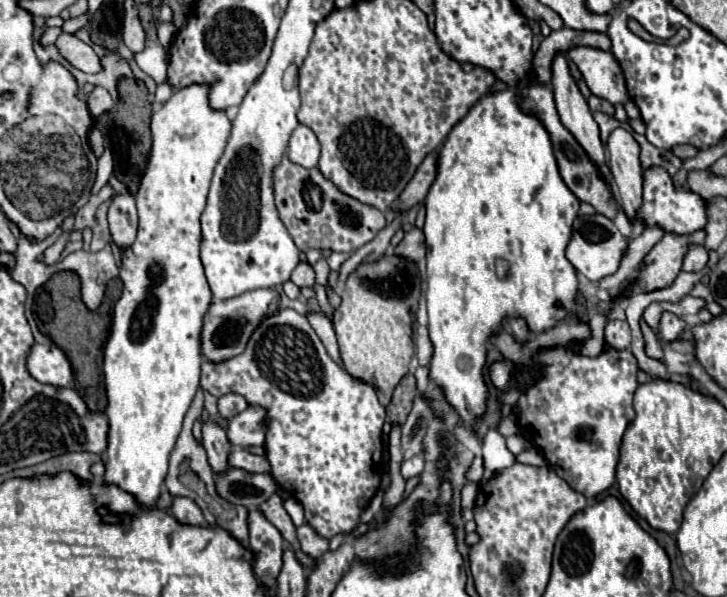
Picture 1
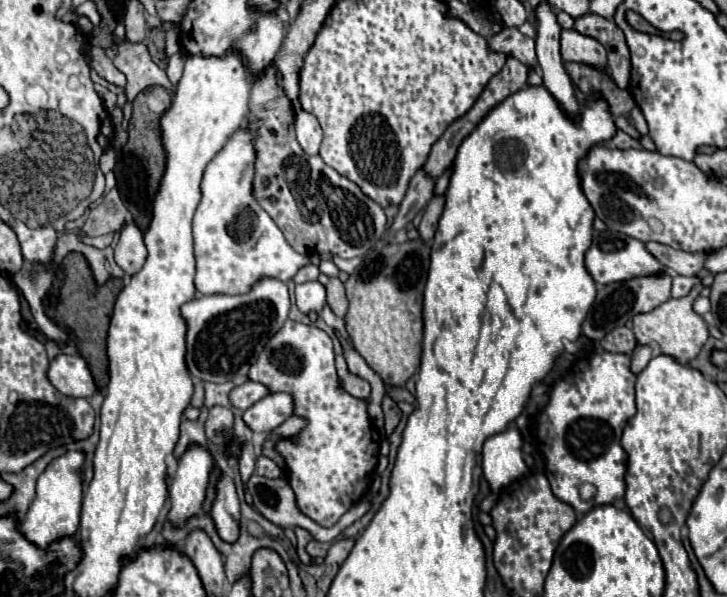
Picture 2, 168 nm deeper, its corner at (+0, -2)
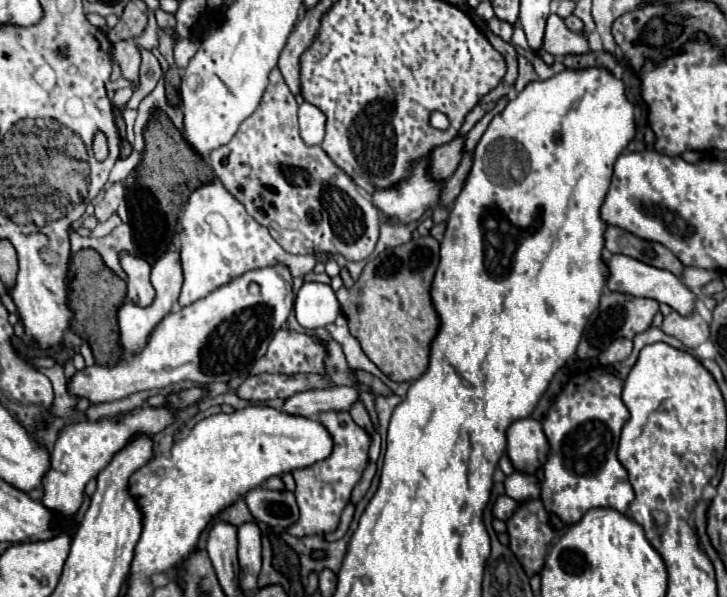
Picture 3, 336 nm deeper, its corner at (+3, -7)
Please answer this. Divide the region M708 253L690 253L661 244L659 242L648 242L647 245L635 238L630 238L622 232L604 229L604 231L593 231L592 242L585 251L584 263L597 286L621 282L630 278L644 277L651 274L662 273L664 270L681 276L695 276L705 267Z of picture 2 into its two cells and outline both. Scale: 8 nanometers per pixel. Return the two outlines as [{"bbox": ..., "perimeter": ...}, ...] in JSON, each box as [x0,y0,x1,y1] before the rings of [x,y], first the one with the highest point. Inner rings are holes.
[{"bbox":[584,229,665,286],"perimeter":[[[609,229],[593,231],[591,246],[585,251],[584,263],[587,272],[597,286],[658,274],[665,270],[663,264],[660,264],[657,258],[648,252],[643,242],[630,238],[622,232]]]},{"bbox":[646,241,708,277],"perimeter":[[[654,241],[648,242],[646,247],[648,252],[663,264],[665,270],[687,277],[696,277],[697,273],[705,267],[708,255],[702,251],[690,253]]]}]

